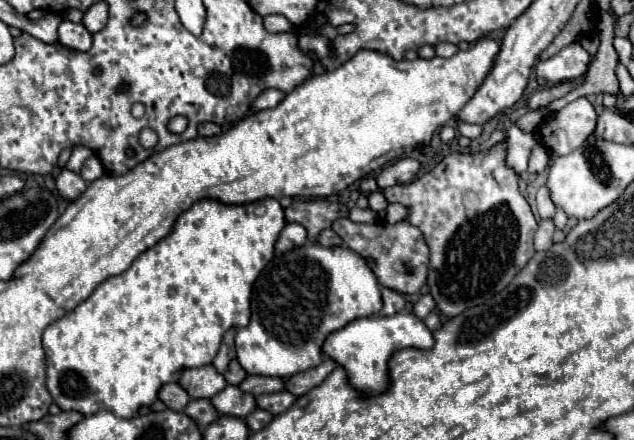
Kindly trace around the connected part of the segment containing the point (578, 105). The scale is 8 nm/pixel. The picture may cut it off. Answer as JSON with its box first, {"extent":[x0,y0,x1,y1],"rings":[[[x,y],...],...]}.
{"extent":[533,97,597,155],"rings":[[[579,97],[541,121],[533,131],[535,139],[547,149],[549,155],[567,155],[581,147],[595,131],[597,113],[587,97]]]}

